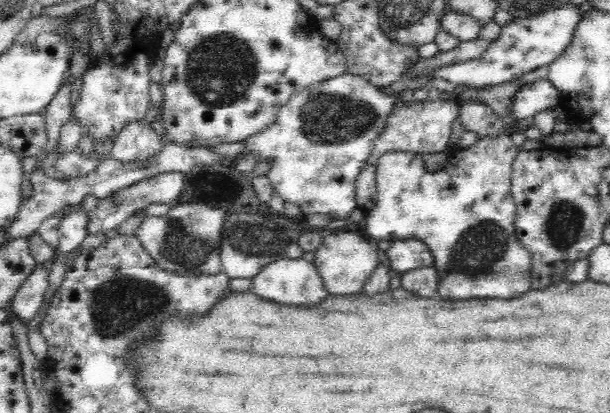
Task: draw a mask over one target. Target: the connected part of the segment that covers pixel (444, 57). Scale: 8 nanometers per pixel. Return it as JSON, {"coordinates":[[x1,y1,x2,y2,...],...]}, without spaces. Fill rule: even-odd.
{"coordinates":[[473,39,470,41,460,41,459,46,454,50,435,56,429,61,421,60,409,73,403,74,403,79,415,78,424,72,429,72,435,66,449,66,449,64,457,64,457,62,467,62,469,60,476,60,480,58,487,48,495,42,495,39]]}

